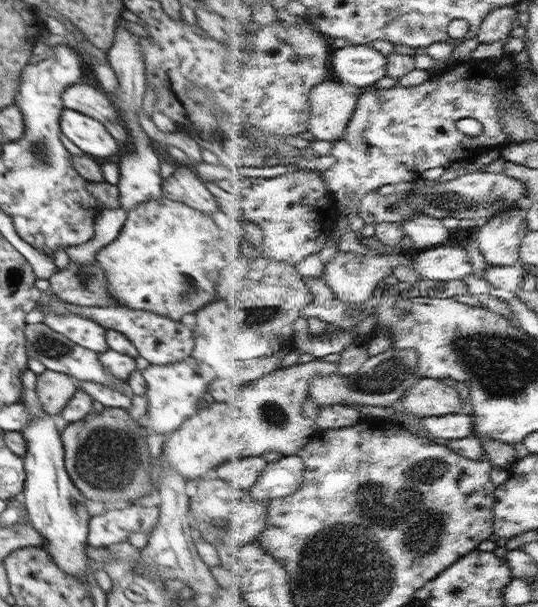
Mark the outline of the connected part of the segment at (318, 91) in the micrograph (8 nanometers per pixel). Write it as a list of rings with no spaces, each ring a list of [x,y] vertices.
[[[324,79],[313,89],[310,132],[332,143],[343,139],[356,116],[360,95],[347,92],[341,80]]]

